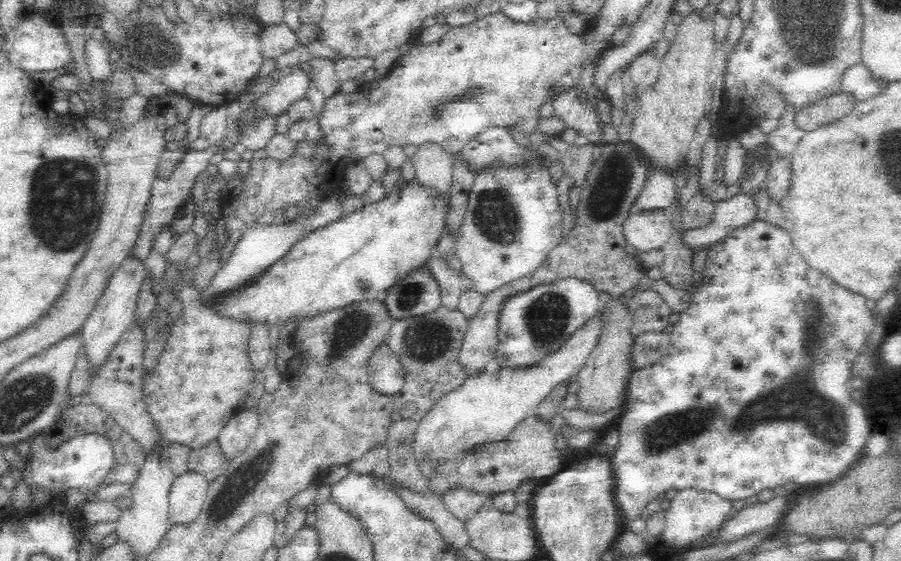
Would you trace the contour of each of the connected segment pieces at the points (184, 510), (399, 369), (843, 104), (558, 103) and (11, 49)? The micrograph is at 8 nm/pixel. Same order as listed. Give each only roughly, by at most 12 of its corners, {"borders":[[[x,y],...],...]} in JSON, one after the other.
{"borders":[[[184,473],[171,486],[169,520],[194,522],[209,482]],[[386,343],[372,354],[370,387],[400,392],[405,370]],[[842,91],[812,102],[796,113],[802,130],[841,120],[858,99]],[[574,91],[555,96],[554,115],[566,129],[596,143],[603,138],[598,113]],[[38,13],[5,36],[10,64],[27,74],[71,62],[60,23]]]}

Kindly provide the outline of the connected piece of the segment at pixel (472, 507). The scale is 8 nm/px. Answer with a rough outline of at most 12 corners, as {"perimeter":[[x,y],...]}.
{"perimeter":[[467,490],[443,496],[461,527],[488,506],[484,496]]}

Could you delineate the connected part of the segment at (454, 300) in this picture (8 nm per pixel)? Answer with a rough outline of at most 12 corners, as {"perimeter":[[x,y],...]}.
{"perimeter":[[437,255],[427,264],[440,285],[441,304],[458,309],[458,273]]}

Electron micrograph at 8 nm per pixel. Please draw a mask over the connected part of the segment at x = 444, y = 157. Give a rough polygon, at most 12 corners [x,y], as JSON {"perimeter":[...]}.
{"perimeter":[[434,140],[418,144],[415,176],[450,188],[452,155]]}

